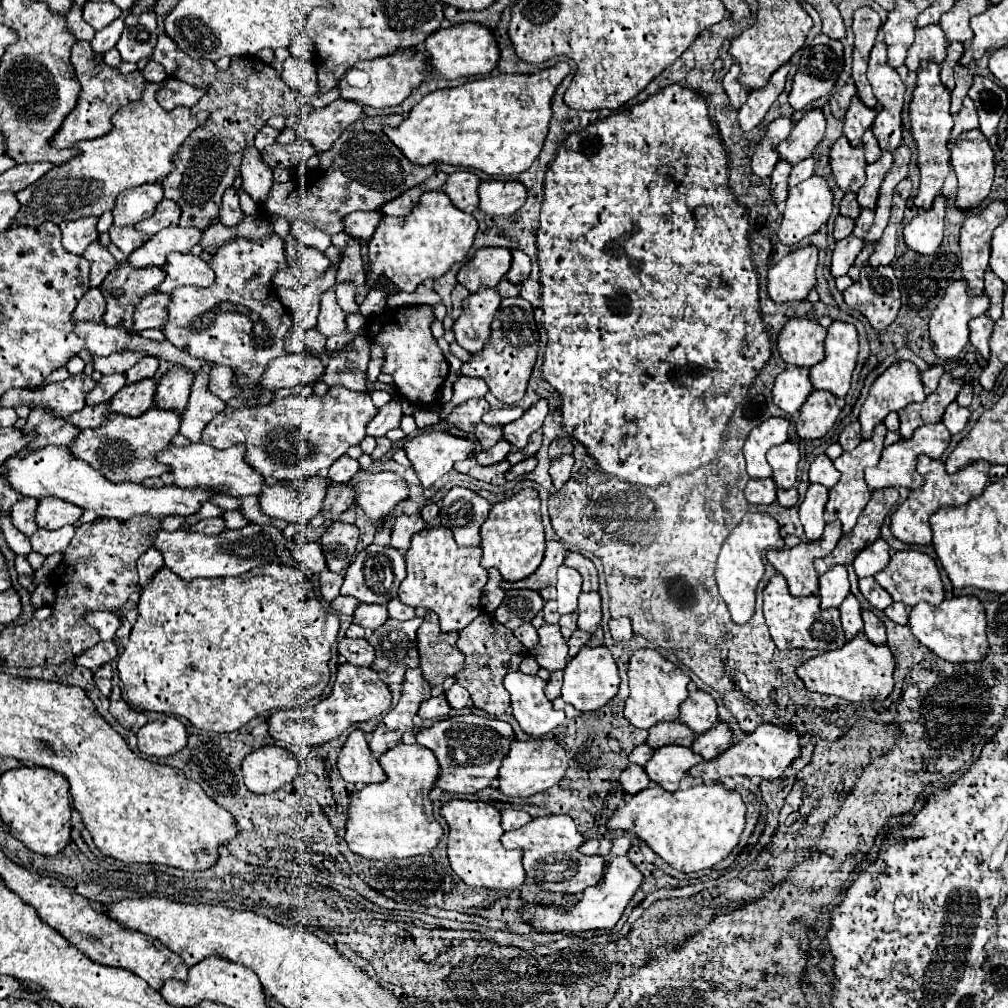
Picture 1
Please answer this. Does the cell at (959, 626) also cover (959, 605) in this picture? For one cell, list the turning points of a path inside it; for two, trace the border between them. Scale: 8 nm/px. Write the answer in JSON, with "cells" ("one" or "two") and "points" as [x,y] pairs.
{"cells":"one","points":[[951,616]]}

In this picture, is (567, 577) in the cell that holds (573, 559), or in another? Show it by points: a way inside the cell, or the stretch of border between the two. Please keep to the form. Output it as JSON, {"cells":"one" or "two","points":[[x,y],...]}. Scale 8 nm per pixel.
{"cells":"two","points":[[563,565],[569,566],[570,568],[574,568],[574,570],[577,570],[580,573],[580,576],[582,576],[583,580],[581,592]]}

